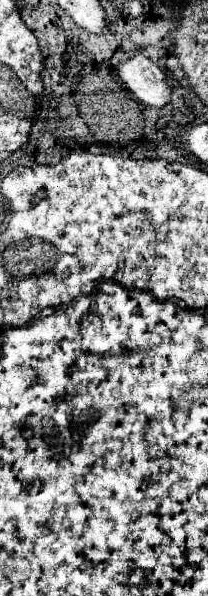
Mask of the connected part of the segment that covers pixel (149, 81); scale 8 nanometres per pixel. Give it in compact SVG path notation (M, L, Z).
M134 54L122 60L116 68L126 88L144 104L164 106L170 100L170 86L164 72L144 54Z

